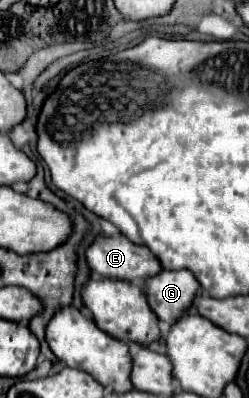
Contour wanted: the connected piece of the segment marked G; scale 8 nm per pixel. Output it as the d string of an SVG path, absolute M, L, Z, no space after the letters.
M186 269L162 271L160 275L146 281L146 297L152 311L170 327L180 315L184 315L184 311L192 309L198 291L198 279Z

